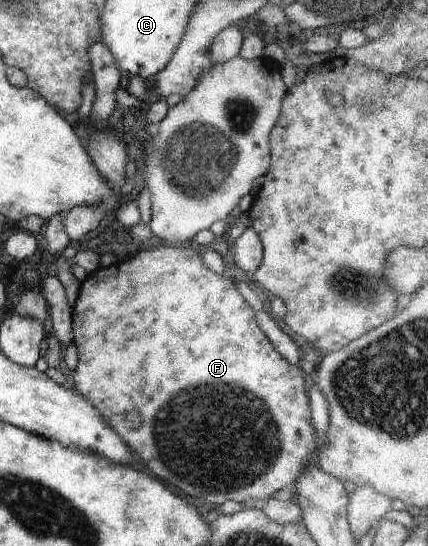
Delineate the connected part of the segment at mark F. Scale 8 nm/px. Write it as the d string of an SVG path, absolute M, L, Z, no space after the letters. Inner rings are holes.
M157 243L157 249L138 252L130 261L114 263L110 267L101 267L88 273L81 283L79 298L72 308L72 329L74 343L78 352L78 363L74 368L74 383L77 392L84 396L103 415L106 423L123 439L134 453L139 454L145 464L161 480L183 490L189 496L195 496L203 502L217 506L235 500L244 503L247 500L265 500L281 488L292 488L295 477L307 464L315 461L315 452L320 443L318 434L312 425L309 397L307 396L308 379L298 365L289 364L275 350L271 341L259 328L256 315L251 305L241 296L233 281L206 268L200 258L200 249L166 246ZM135 411L142 415L139 429L131 428L124 421L127 412Z

